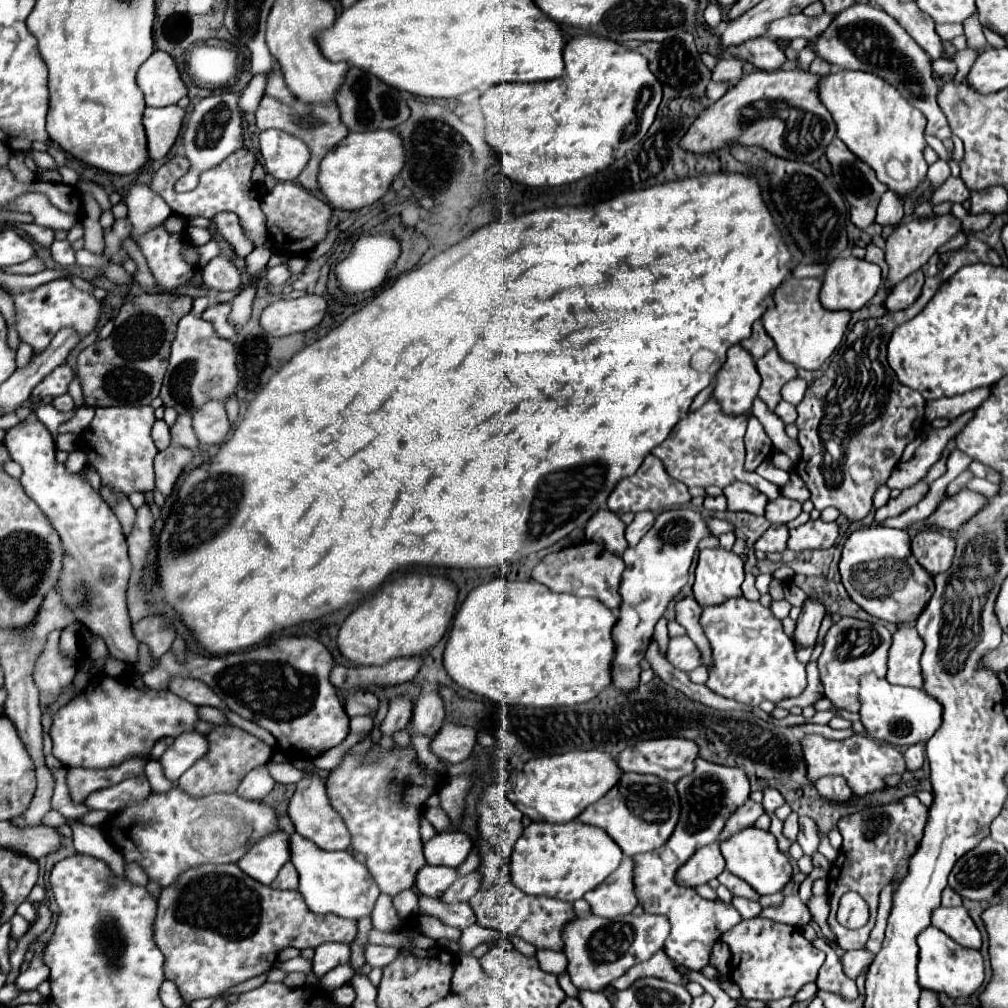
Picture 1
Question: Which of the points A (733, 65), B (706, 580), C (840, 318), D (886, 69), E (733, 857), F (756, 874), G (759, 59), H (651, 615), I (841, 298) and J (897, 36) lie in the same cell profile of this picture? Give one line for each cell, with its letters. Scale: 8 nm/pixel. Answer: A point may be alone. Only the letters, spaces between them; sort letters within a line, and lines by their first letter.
A
B
C
D J
E F
G
H
I

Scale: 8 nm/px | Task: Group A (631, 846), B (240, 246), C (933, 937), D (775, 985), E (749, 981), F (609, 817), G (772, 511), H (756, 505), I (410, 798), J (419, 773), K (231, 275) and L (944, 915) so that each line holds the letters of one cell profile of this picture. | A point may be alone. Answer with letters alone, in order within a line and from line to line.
A F
B
C
D E
G
H
I J
K
L

